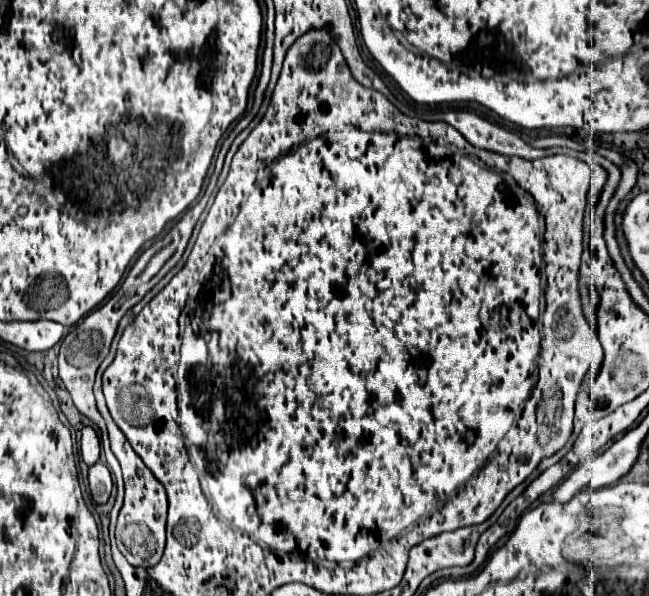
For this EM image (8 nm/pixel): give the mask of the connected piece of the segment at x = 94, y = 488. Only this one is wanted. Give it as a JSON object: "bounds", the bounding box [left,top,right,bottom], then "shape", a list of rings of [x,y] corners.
{"bounds":[88,462,112,504],"shape":[[[98,462],[88,470],[88,482],[90,482],[90,494],[96,504],[106,504],[112,492],[112,478],[110,470]]]}

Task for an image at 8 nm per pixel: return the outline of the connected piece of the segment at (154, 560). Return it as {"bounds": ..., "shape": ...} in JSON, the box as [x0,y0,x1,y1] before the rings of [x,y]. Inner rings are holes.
{"bounds":[94,356,168,566],"shape":[[[110,356],[104,360],[104,364],[100,366],[98,374],[96,374],[96,384],[94,384],[94,396],[96,396],[96,406],[100,410],[100,414],[106,420],[106,428],[108,428],[108,438],[110,438],[110,448],[114,452],[114,456],[118,458],[120,466],[122,466],[122,474],[124,474],[124,484],[126,484],[126,496],[124,496],[124,506],[120,510],[118,516],[118,524],[116,524],[116,542],[120,552],[124,554],[124,558],[132,564],[132,566],[154,566],[160,562],[162,552],[164,552],[164,528],[167,523],[168,500],[164,486],[160,486],[160,482],[156,482],[154,474],[146,468],[146,464],[142,462],[142,458],[136,458],[136,452],[132,450],[130,442],[126,440],[126,436],[122,434],[122,430],[114,424],[108,408],[106,408],[106,400],[102,394],[102,372],[104,368],[110,364]]]}

